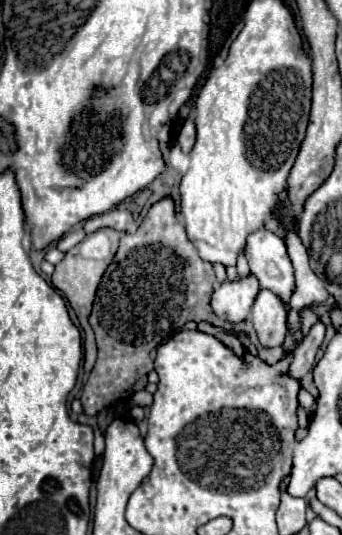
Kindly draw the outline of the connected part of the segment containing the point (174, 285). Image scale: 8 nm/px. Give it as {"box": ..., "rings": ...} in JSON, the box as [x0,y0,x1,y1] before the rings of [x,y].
{"box":[80,197,284,415],"rings":[[[166,197],[154,203],[138,231],[120,239],[120,249],[98,287],[90,315],[90,325],[96,333],[98,345],[98,371],[94,367],[88,383],[82,389],[80,401],[84,405],[84,413],[96,415],[98,411],[112,407],[116,401],[130,399],[132,385],[138,381],[138,377],[154,369],[154,361],[150,359],[152,349],[178,333],[188,321],[208,321],[232,335],[246,333],[256,345],[260,361],[270,365],[280,361],[284,357],[282,347],[264,349],[256,339],[256,331],[250,319],[232,325],[214,315],[210,309],[210,297],[214,291],[212,287],[214,267],[198,257],[196,247],[186,237],[184,225],[180,225],[176,219],[174,201]]]}

